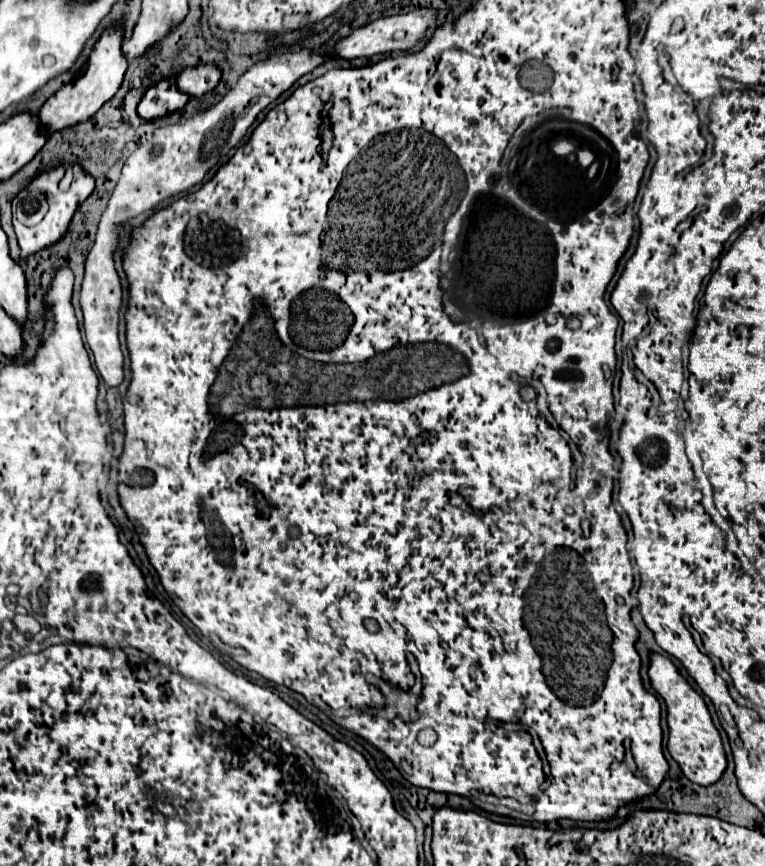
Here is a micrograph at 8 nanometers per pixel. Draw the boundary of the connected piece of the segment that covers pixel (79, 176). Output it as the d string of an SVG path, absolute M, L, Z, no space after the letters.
M61 165L61 167L55 167L55 169L51 169L51 171L45 171L45 173L41 173L41 175L29 185L31 189L43 191L43 193L47 195L47 203L49 203L49 211L47 211L47 215L43 217L43 221L41 221L39 225L27 227L27 225L23 225L19 219L13 217L13 225L15 225L15 231L17 231L17 239L19 239L19 247L21 247L21 257L23 257L23 259L29 259L29 257L35 255L37 251L43 251L45 247L51 247L53 243L59 243L61 237L65 237L65 233L69 231L69 225L71 225L71 221L73 221L75 211L79 209L79 205L81 205L81 203L93 193L93 189L95 189L95 179L93 179L89 173L85 173L79 165L73 165L73 183L71 183L71 189L69 189L67 193L61 193L57 185L59 185L59 181L63 179L65 169L67 169L67 167Z

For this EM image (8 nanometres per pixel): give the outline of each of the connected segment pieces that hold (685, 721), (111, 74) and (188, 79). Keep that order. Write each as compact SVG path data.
M649 653L649 671L651 687L665 699L667 705L667 721L669 721L669 741L667 749L671 757L679 763L685 777L699 785L715 783L727 767L725 751L721 745L721 735L713 725L711 713L703 701L703 697L687 683L687 679L679 673L679 669L671 663L669 657L659 653Z
M119 27L107 29L101 35L101 39L97 41L85 69L77 75L77 79L73 83L69 83L69 85L63 85L39 109L41 133L45 133L49 137L49 135L53 135L57 131L63 131L63 129L71 127L71 125L89 121L99 111L99 107L105 105L119 91L125 69L127 69L127 63L125 63L125 57L121 53L121 29Z
M197 65L187 67L177 77L177 87L189 97L201 97L217 87L221 81L221 71L215 65Z

